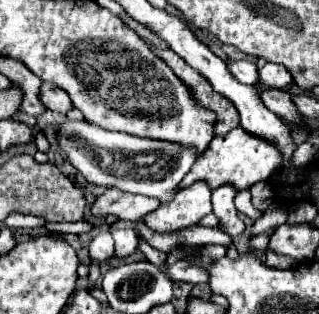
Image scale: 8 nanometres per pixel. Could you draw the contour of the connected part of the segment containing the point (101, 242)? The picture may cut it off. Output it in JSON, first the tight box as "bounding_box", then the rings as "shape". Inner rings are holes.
{"bounding_box":[88,233,114,263],"shape":[[[98,233],[90,245],[88,245],[88,253],[90,259],[94,263],[102,263],[102,261],[110,261],[114,257],[114,241],[110,233]]]}

